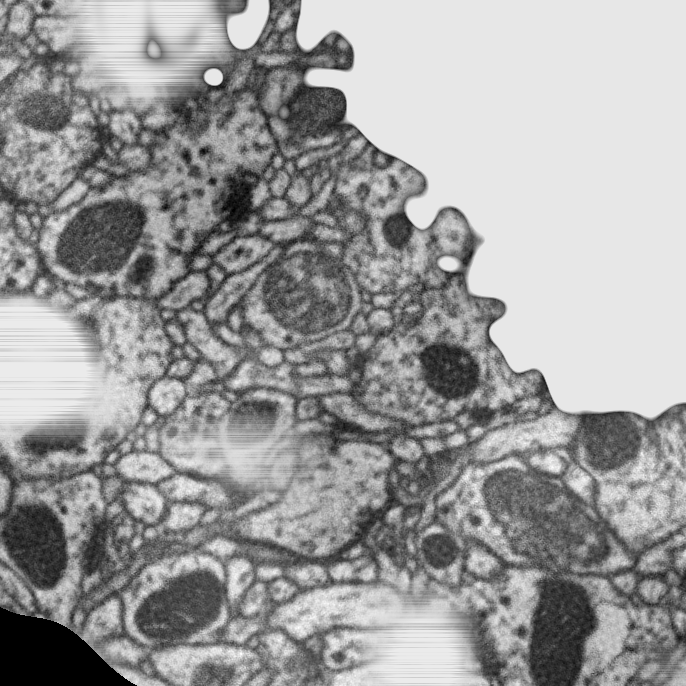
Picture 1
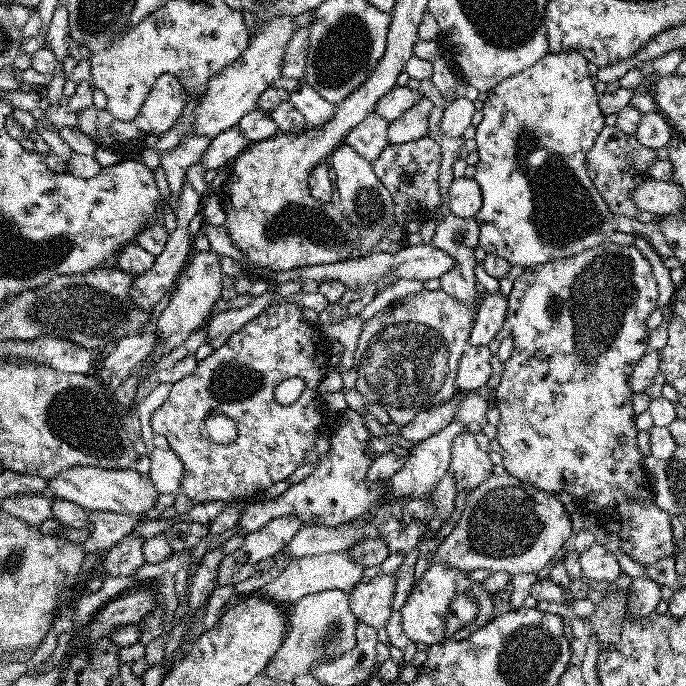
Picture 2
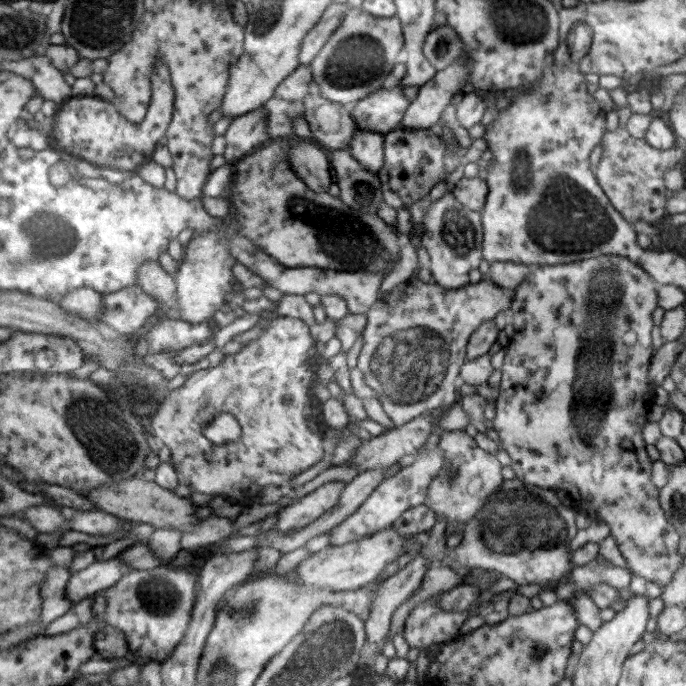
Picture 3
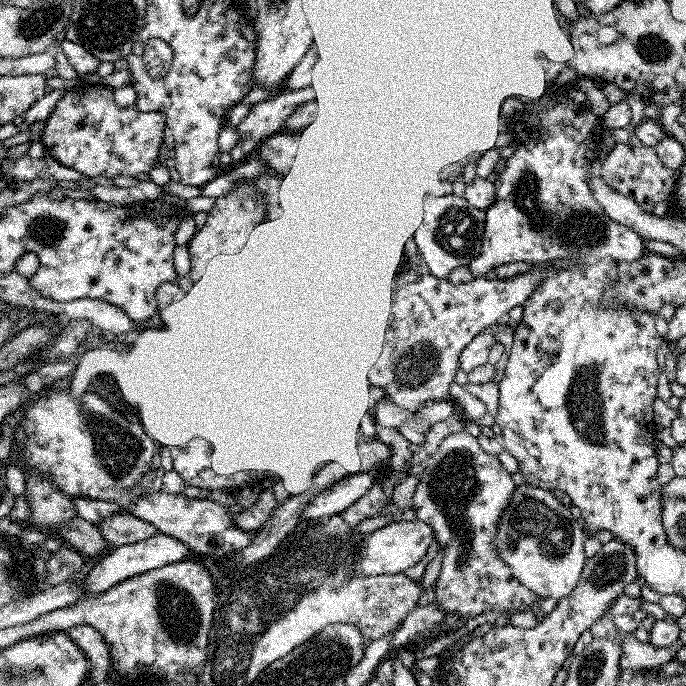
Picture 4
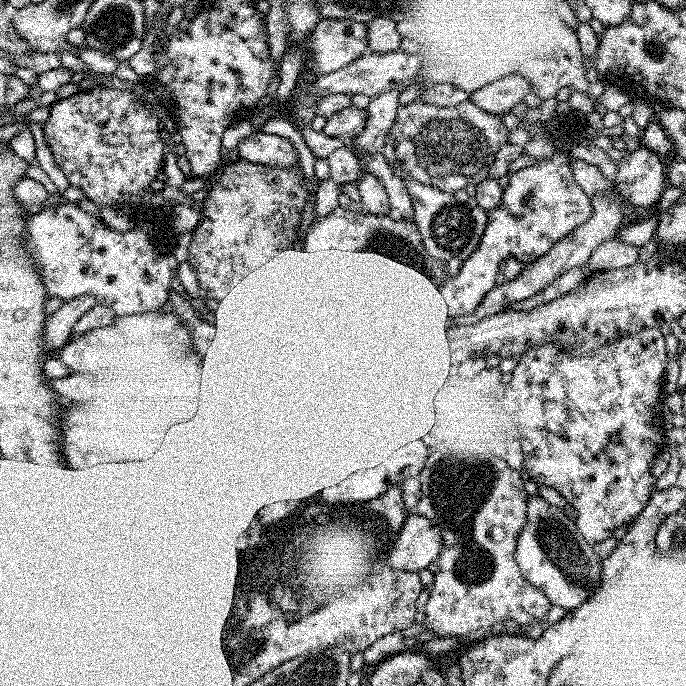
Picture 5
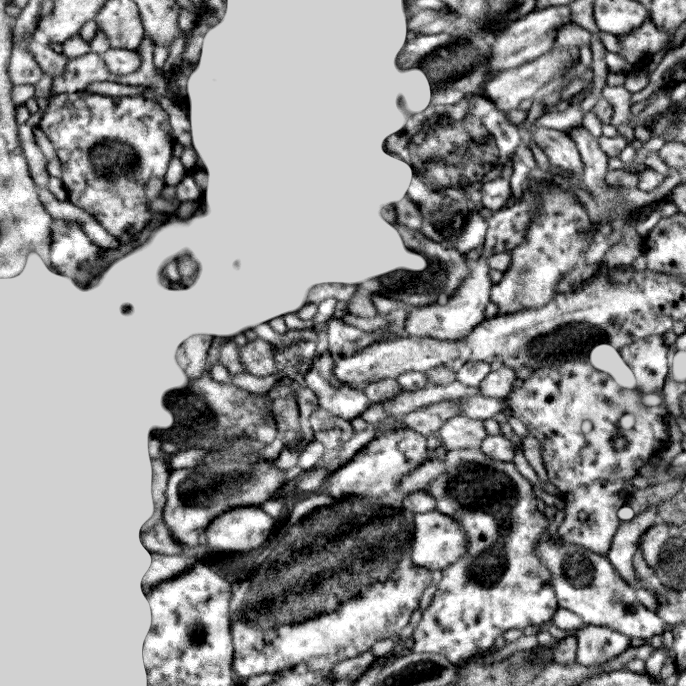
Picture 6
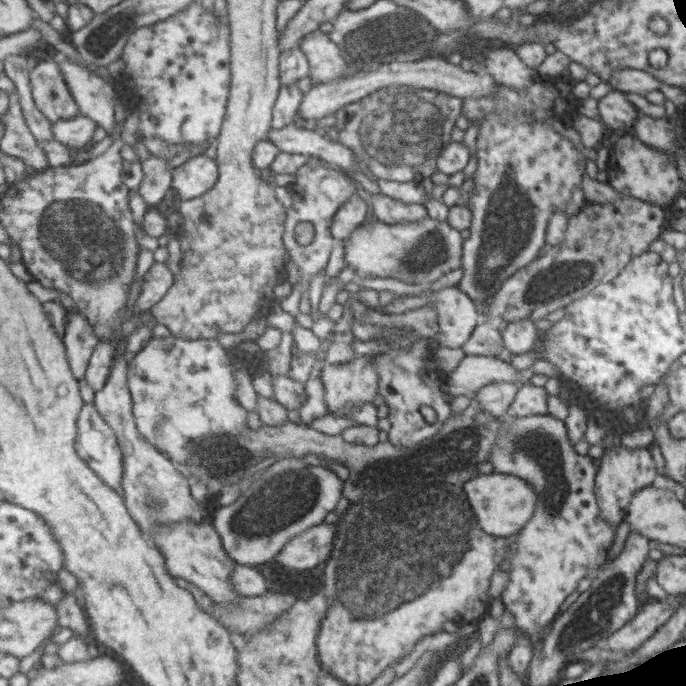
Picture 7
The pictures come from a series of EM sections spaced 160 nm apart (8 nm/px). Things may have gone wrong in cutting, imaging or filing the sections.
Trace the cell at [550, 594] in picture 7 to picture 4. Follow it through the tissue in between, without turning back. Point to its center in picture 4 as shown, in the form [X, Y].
[461, 494]

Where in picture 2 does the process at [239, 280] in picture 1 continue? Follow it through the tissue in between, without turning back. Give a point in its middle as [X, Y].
[457, 236]

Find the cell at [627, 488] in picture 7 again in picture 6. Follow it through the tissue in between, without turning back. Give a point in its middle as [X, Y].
[574, 410]

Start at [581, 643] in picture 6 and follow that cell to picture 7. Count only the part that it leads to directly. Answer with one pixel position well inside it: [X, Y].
[676, 575]

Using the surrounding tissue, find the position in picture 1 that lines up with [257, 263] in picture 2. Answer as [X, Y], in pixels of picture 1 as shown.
[369, 458]

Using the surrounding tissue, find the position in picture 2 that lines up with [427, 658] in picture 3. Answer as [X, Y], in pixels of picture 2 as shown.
[427, 658]

